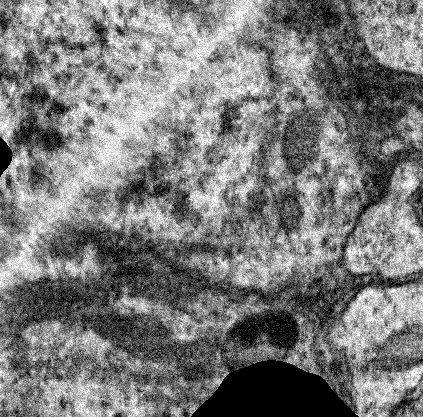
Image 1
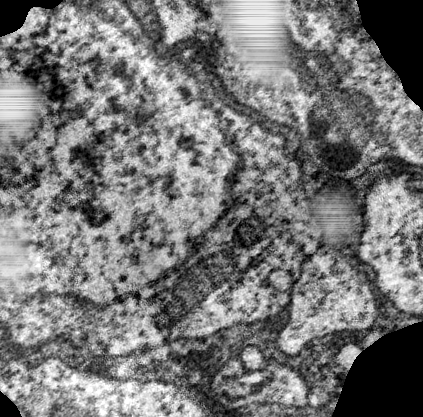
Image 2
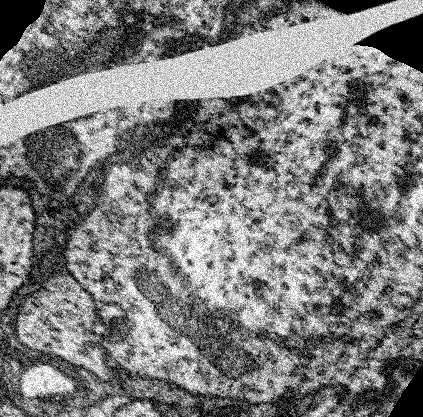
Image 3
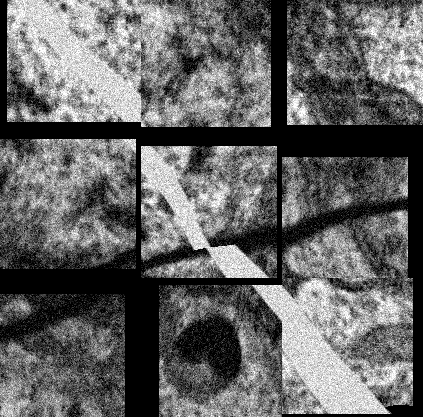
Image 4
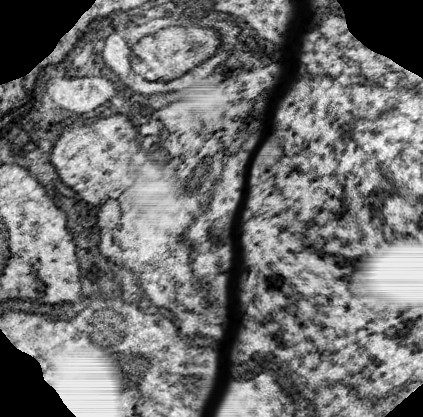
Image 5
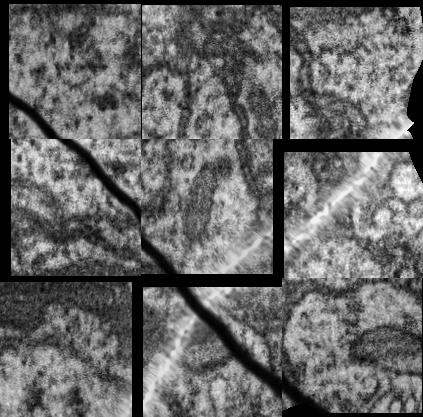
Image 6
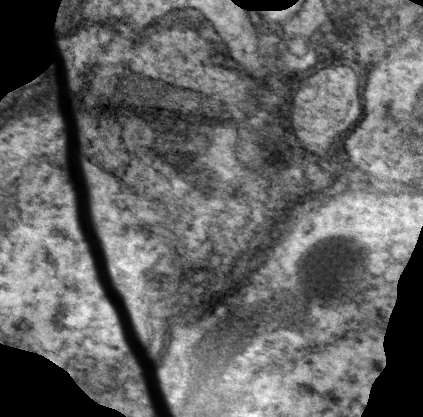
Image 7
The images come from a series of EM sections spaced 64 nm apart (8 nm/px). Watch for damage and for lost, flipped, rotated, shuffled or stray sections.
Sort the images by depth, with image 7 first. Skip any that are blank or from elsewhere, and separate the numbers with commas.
7, 6, 4, 1, 2, 3, 5

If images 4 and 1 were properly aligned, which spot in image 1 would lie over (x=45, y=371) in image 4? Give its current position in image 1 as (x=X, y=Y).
(x=118, y=357)

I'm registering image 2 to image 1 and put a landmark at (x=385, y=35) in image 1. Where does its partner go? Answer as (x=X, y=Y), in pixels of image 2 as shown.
(x=154, y=408)

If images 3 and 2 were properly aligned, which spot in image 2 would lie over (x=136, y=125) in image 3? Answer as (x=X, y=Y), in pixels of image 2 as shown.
(x=264, y=89)

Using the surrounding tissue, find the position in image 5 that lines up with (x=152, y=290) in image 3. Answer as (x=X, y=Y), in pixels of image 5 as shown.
(x=191, y=186)

